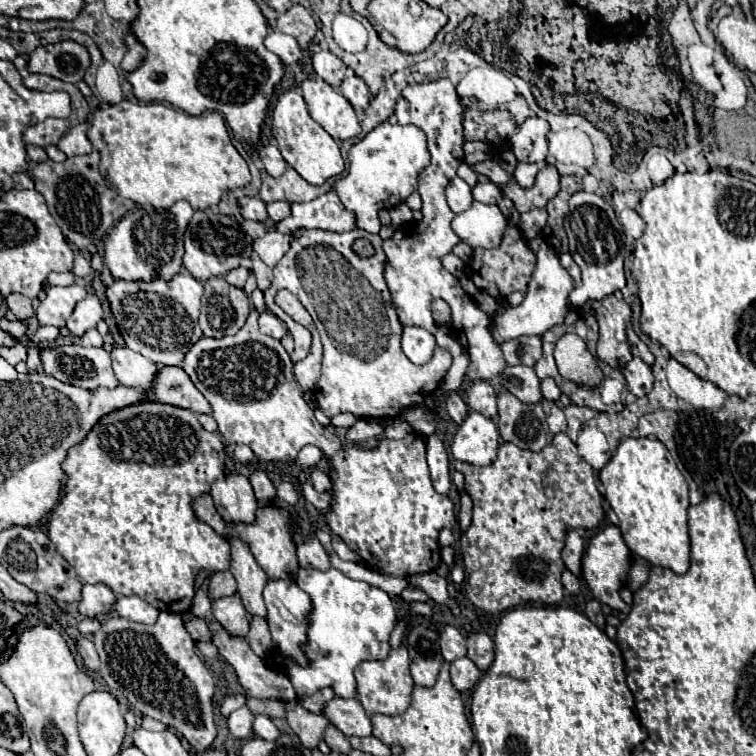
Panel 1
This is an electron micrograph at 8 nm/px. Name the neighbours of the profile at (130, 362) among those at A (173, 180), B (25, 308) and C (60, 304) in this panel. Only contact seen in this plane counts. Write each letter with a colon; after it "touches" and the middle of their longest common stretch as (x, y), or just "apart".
A: apart
B: apart
C: apart

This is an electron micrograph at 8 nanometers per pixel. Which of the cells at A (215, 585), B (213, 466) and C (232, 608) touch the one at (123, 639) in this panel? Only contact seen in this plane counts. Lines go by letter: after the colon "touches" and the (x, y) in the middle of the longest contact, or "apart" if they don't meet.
A: apart
B: touches (171, 611)
C: apart

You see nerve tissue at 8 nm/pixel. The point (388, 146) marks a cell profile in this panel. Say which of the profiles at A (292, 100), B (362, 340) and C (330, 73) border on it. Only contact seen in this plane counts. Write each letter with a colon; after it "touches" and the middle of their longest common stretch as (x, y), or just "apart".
A: touches (345, 171)
B: touches (366, 231)
C: apart

